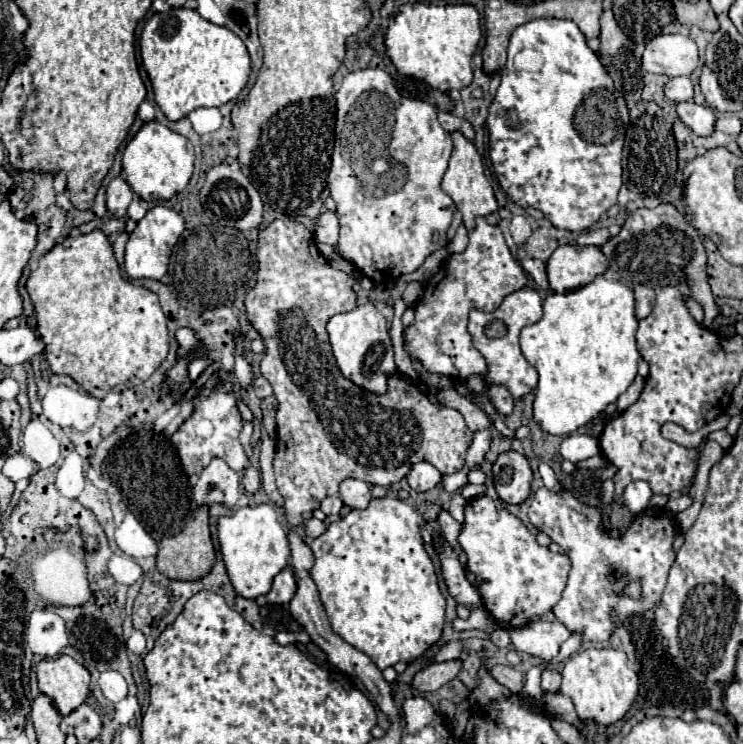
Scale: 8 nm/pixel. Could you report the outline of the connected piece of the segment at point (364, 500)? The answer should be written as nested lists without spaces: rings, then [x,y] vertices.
[[[347,478],[341,482],[339,496],[341,496],[343,504],[347,504],[349,508],[361,508],[363,510],[363,508],[367,508],[367,504],[371,500],[371,488],[363,480]]]

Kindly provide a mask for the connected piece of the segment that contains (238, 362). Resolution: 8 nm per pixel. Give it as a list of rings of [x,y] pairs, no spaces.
[[[243,356],[235,358],[233,374],[243,390],[251,386],[251,382],[253,382],[253,370],[251,370],[251,364]]]

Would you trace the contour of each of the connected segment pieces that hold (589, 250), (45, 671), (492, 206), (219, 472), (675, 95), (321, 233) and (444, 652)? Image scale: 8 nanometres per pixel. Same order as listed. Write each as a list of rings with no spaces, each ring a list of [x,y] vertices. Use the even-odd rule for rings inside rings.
[[[559,246],[547,260],[549,284],[555,292],[575,290],[591,284],[609,268],[609,262],[599,246]]]
[[[67,654],[41,660],[37,664],[37,680],[39,690],[55,702],[61,716],[79,708],[89,696],[87,668]]]
[[[455,132],[451,134],[453,136],[453,154],[449,158],[449,168],[443,176],[443,192],[447,196],[451,196],[451,200],[455,202],[457,210],[461,212],[463,216],[463,224],[467,230],[473,230],[475,228],[475,218],[477,216],[489,216],[491,212],[495,212],[499,206],[497,206],[497,200],[495,200],[495,194],[493,194],[493,188],[489,184],[489,180],[485,178],[483,174],[483,158],[481,154],[477,152],[477,148],[467,140],[463,138],[463,134]]]
[[[213,458],[193,486],[193,500],[197,508],[211,504],[233,508],[239,500],[239,474],[223,460]]]
[[[677,76],[671,78],[665,84],[665,96],[673,102],[683,102],[683,100],[693,100],[693,84],[687,76]]]
[[[323,212],[317,218],[317,228],[315,228],[315,240],[323,242],[323,244],[331,244],[333,248],[337,246],[339,240],[339,222],[335,212]]]
[[[451,640],[435,654],[435,662],[455,660],[455,658],[459,658],[459,654],[461,654],[461,640]]]

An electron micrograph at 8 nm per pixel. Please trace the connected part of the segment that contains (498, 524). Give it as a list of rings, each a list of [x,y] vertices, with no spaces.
[[[477,496],[473,500],[467,500],[465,522],[457,536],[457,542],[467,556],[467,570],[477,580],[477,592],[483,600],[483,608],[489,612],[491,620],[499,628],[513,630],[513,628],[525,626],[533,618],[539,618],[551,612],[553,606],[559,602],[563,586],[567,584],[569,568],[571,568],[569,558],[565,554],[553,554],[549,552],[549,548],[541,546],[537,542],[537,536],[523,524],[523,520],[513,516],[505,508],[497,508],[489,496]]]

